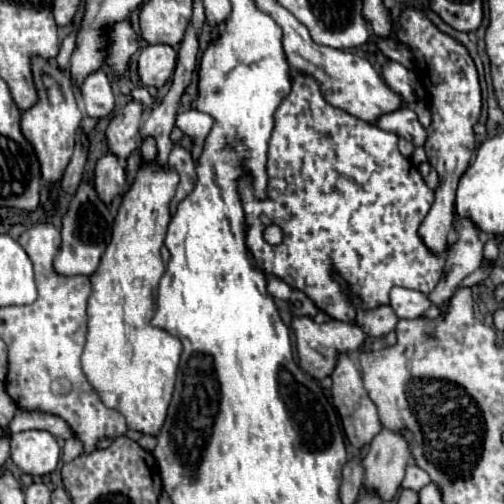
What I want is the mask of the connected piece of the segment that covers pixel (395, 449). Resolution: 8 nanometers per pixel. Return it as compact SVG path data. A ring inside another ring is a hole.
M383 429L369 445L363 459L365 481L363 489L375 493L381 501L391 501L401 487L409 461L407 441L389 429ZM379 441L399 441L399 445L379 445Z

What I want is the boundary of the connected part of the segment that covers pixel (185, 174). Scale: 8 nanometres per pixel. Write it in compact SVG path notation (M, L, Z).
M175 145L171 149L169 167L175 169L179 173L179 177L181 177L179 187L177 187L177 193L175 193L173 201L171 201L171 213L175 213L179 201L185 199L191 193L191 189L195 185L195 179L197 179L197 173L195 173L195 163L193 163L191 153L185 147L181 147L181 145Z

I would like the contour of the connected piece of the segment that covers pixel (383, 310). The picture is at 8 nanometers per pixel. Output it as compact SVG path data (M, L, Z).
M383 305L379 309L373 311L357 311L357 319L355 323L369 335L369 337L385 337L387 333L395 331L399 317L395 315L395 311L389 305Z

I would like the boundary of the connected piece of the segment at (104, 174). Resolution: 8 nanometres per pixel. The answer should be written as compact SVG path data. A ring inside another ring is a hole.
M105 153L95 167L95 189L99 193L99 197L103 197L103 201L111 203L115 197L119 197L127 185L125 185L125 169L123 163L117 155L113 153Z

